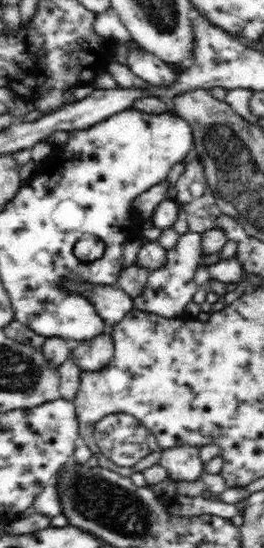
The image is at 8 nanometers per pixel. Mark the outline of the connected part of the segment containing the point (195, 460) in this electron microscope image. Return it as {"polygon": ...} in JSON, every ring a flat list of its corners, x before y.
{"polygon":[[172,446,161,450,159,464,173,481,198,481,204,473,198,446]]}

